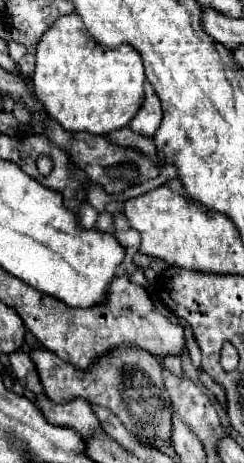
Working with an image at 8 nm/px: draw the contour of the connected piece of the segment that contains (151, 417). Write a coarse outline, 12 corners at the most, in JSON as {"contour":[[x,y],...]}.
{"contour":[[34,349],[44,393],[110,409],[150,445],[172,437],[162,367],[142,349],[114,349],[80,373]]}

